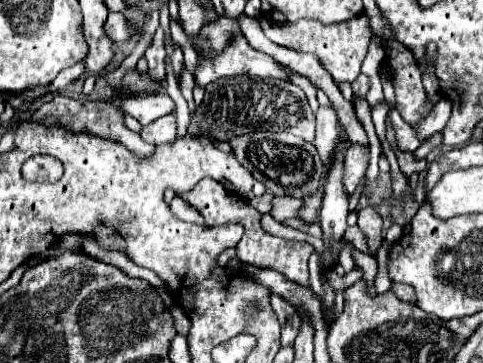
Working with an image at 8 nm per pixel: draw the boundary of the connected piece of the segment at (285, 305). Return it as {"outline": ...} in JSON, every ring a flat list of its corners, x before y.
{"outline":[[272,294,272,308,274,308,274,312,278,314,278,320,280,320,280,324,286,324,288,316,290,316,290,314,296,314,294,306,292,306,290,302,286,302,284,298,276,296,276,294]]}

